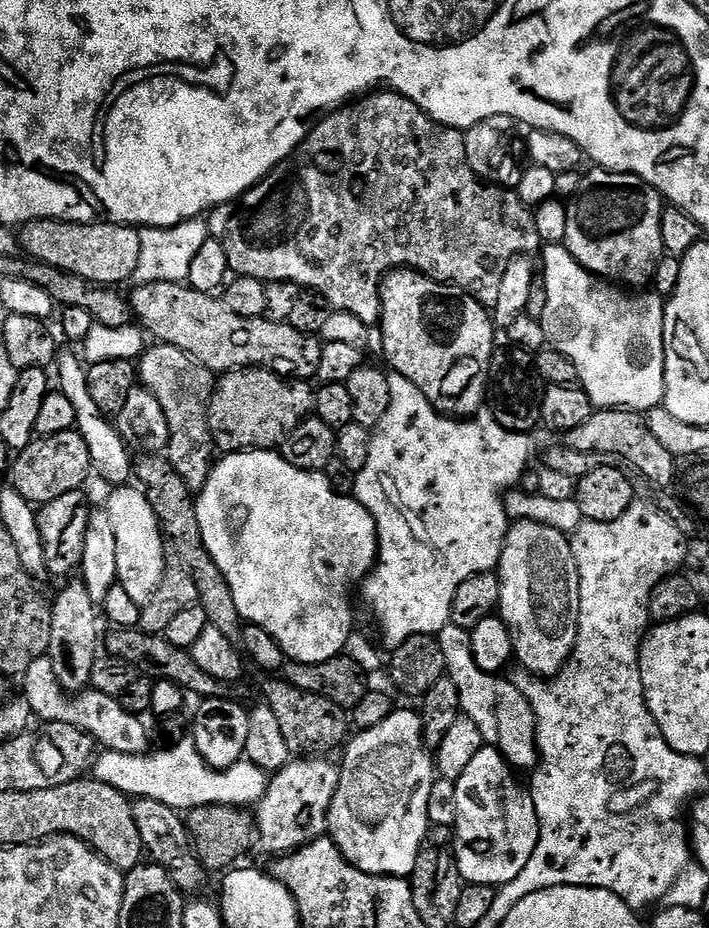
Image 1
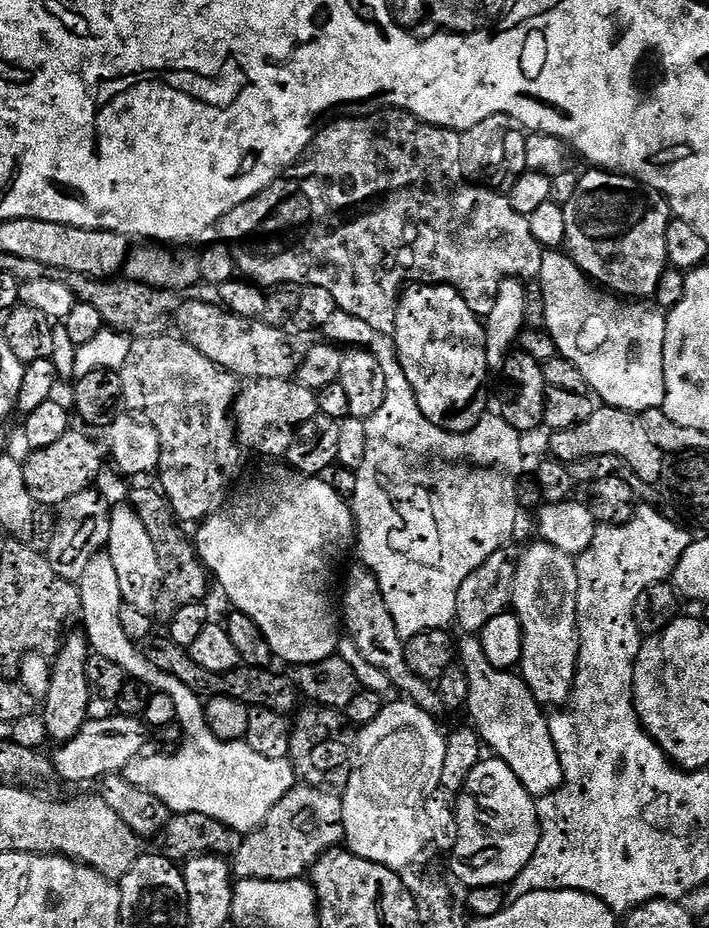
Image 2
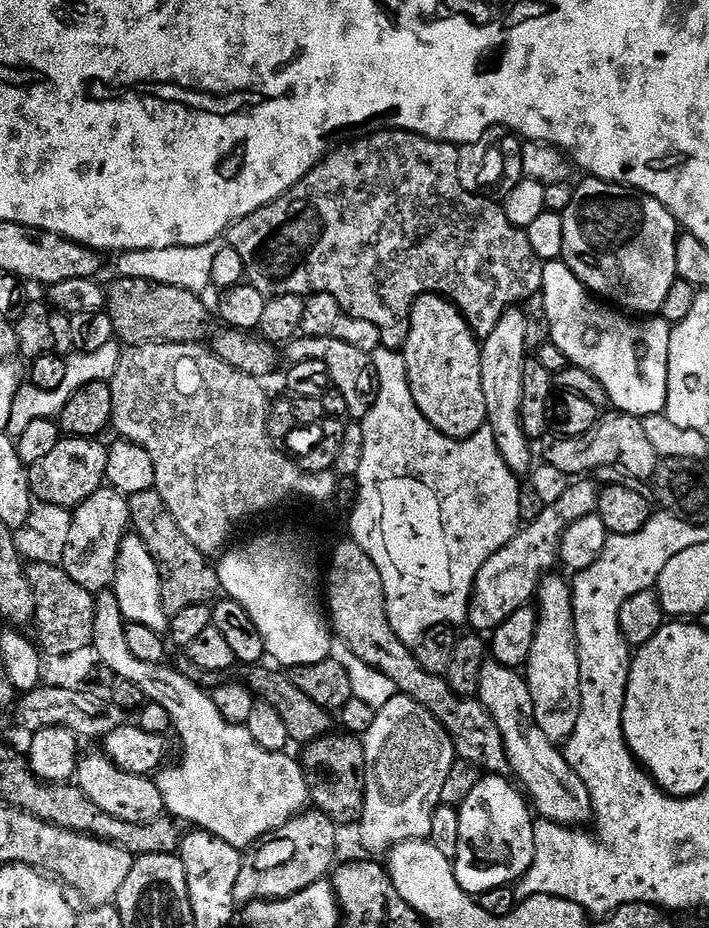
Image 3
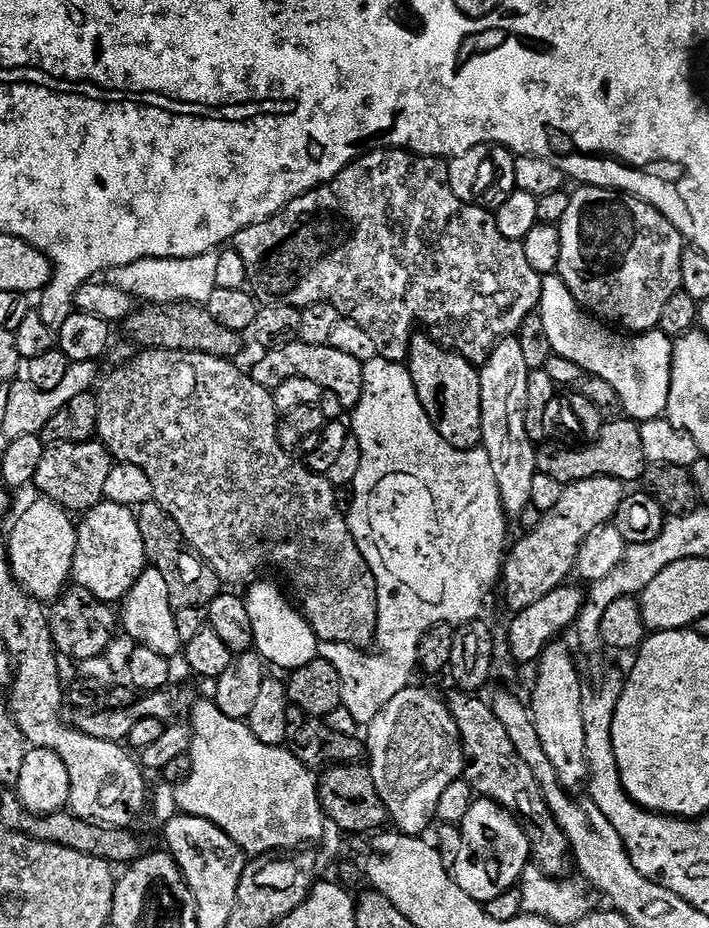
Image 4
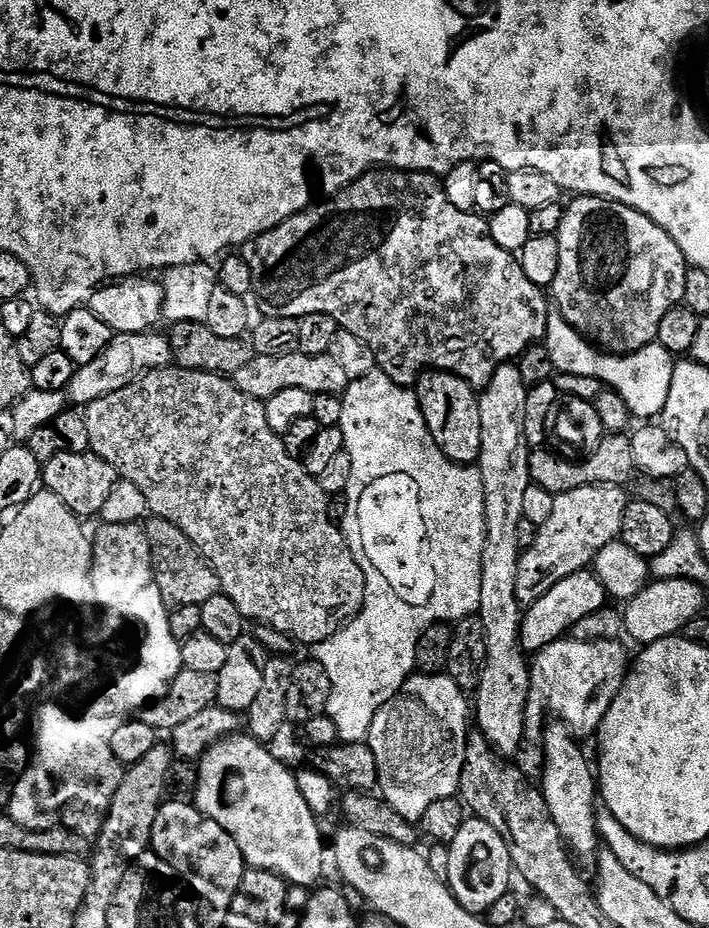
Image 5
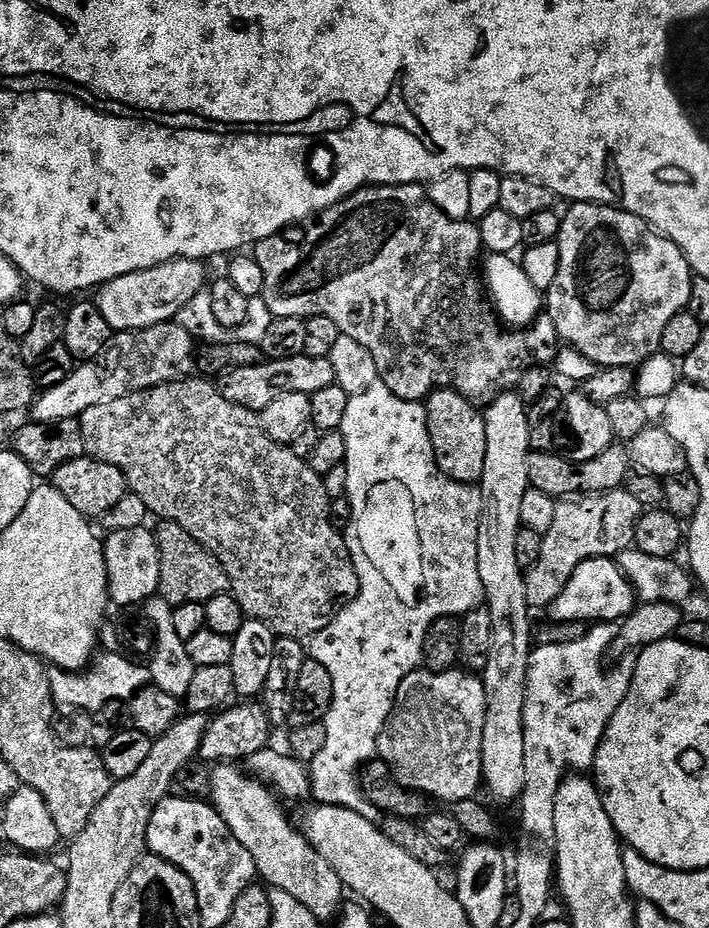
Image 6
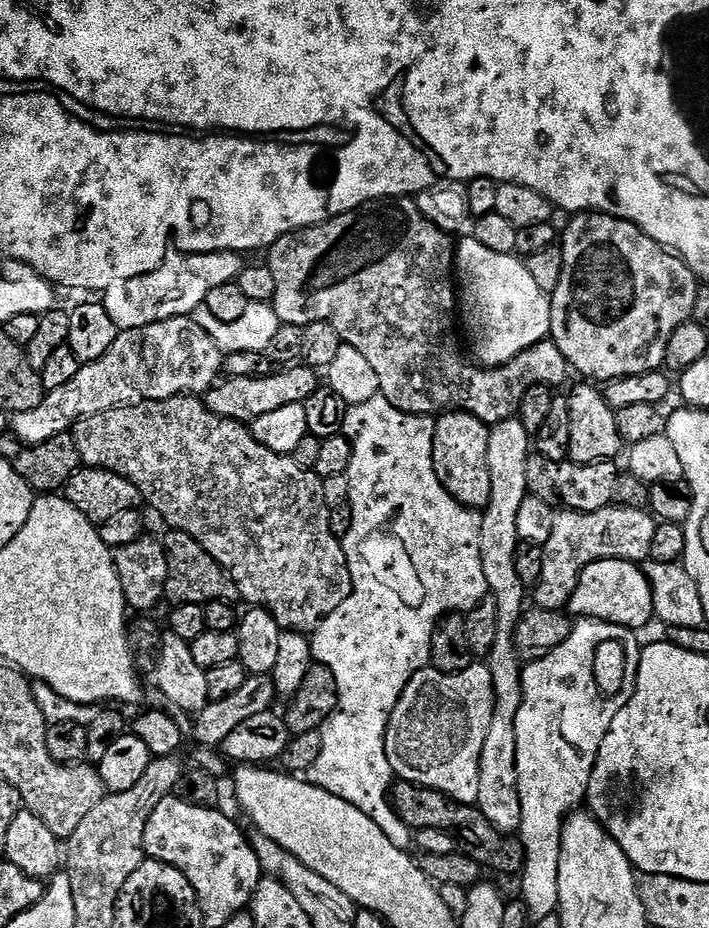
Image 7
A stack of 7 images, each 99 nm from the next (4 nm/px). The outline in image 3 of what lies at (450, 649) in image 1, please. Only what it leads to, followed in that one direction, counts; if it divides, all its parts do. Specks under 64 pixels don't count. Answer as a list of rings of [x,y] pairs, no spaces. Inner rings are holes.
[[[491,658],[485,659],[478,678],[478,698],[486,710],[490,710],[490,718],[498,722],[498,730],[502,730],[511,775],[526,793],[531,807],[537,813],[540,811],[543,819],[553,820],[555,824],[587,825],[584,823],[593,819],[590,790],[586,790],[586,782],[574,774],[563,751],[538,730],[527,679],[515,668],[502,666]]]

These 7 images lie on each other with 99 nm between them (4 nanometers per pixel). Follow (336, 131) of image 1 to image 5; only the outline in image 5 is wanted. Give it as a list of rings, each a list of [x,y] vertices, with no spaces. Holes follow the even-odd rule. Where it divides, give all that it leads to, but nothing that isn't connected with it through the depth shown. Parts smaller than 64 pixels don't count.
[[[389,166],[377,167],[359,176],[352,185],[343,188],[335,196],[313,202],[298,214],[286,218],[278,226],[266,230],[260,236],[252,237],[243,245],[242,255],[254,274],[252,286],[255,295],[269,300],[276,307],[273,309],[285,316],[299,318],[315,312],[333,316],[343,331],[354,334],[362,342],[366,342],[366,346],[370,346],[370,350],[376,356],[379,371],[389,376],[395,384],[415,385],[423,373],[435,370],[453,372],[454,375],[463,378],[471,388],[483,390],[501,366],[513,363],[529,347],[541,343],[548,335],[550,300],[545,289],[534,286],[534,282],[526,278],[526,270],[522,270],[519,259],[513,253],[502,250],[498,242],[494,242],[488,229],[488,220],[475,211],[458,210],[458,206],[454,206],[450,198],[446,198],[441,177],[430,172],[405,172]]]

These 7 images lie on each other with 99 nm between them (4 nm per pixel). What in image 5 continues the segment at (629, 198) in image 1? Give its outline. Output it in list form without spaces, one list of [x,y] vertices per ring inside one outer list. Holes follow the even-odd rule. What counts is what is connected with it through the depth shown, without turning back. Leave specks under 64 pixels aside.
[[[577,195],[573,200],[576,201],[572,205],[569,203],[564,209],[562,226],[558,233],[560,241],[560,249],[558,250],[558,278],[554,278],[550,289],[550,296],[554,301],[555,307],[556,304],[560,307],[557,308],[559,315],[564,316],[572,326],[584,336],[587,336],[597,348],[606,352],[613,354],[637,352],[645,348],[647,344],[655,344],[658,326],[662,323],[662,317],[665,316],[666,310],[677,307],[684,299],[686,274],[690,265],[685,260],[682,250],[678,250],[678,242],[674,242],[674,238],[670,238],[670,234],[666,234],[666,230],[662,230],[662,226],[658,226],[649,216],[634,210],[630,206],[619,204],[617,200],[609,200],[602,196],[581,195]]]

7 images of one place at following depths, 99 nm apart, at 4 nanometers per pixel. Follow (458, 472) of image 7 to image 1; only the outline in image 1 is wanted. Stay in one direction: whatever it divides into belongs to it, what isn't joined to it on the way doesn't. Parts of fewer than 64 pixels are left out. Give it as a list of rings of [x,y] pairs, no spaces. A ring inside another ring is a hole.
[[[405,266],[389,271],[387,275],[383,277],[380,285],[380,310],[378,331],[384,335],[384,356],[388,359],[389,365],[387,364],[387,367],[391,369],[392,372],[402,374],[407,380],[414,382],[414,386],[418,386],[418,390],[422,390],[422,394],[426,394],[428,401],[430,401],[432,405],[436,407],[436,411],[441,414],[447,414],[453,418],[470,418],[483,409],[480,408],[483,404],[485,407],[486,397],[488,395],[488,371],[492,365],[492,353],[495,352],[498,347],[498,341],[496,341],[498,332],[494,327],[493,317],[485,305],[481,304],[476,297],[471,296],[465,289],[458,288],[451,282],[434,280],[431,276],[426,276],[423,272],[415,268]]]

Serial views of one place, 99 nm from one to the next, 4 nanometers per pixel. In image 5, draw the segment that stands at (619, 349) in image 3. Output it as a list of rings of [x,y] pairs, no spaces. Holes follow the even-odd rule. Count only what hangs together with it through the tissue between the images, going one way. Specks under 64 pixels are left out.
[[[552,314],[548,317],[546,345],[557,373],[598,378],[601,385],[607,386],[621,396],[633,417],[656,418],[663,413],[666,398],[670,394],[674,357],[661,344],[647,344],[645,348],[637,352],[613,354],[597,348],[564,316]]]

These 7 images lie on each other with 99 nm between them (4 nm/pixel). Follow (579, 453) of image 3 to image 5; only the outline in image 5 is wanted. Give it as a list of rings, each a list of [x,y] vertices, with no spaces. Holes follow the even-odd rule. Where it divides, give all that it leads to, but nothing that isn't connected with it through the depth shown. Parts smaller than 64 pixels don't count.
[[[608,434],[599,444],[595,445],[593,456],[588,456],[585,460],[567,460],[564,456],[559,456],[556,452],[551,452],[551,447],[532,448],[528,453],[530,462],[530,478],[533,484],[542,486],[544,490],[550,490],[552,495],[558,497],[564,492],[578,490],[578,486],[590,486],[591,484],[619,484],[627,485],[627,480],[631,481],[637,475],[636,463],[634,462],[634,450],[632,449],[632,437],[628,434]]]

